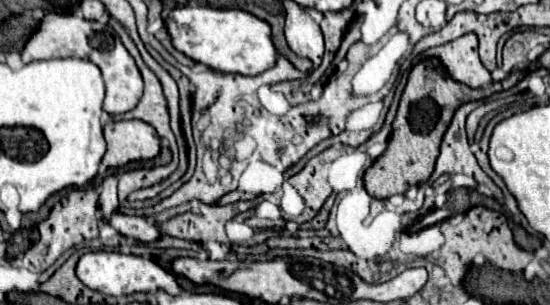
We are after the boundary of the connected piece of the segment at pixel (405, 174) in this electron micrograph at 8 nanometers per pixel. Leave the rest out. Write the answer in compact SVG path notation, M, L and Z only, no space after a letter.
M422 61L410 71L396 119L392 123L394 131L388 149L382 153L382 157L374 161L374 165L364 175L366 191L376 199L404 195L410 185L426 183L434 173L436 157L440 153L440 141L452 121L454 111L468 101L478 101L500 91L500 83L492 83L490 87L480 87L480 89L468 89L466 85L452 81L442 69L434 69L430 65L436 63Z

